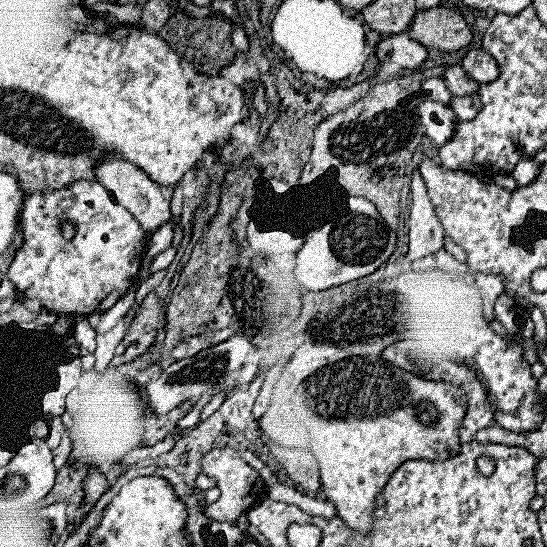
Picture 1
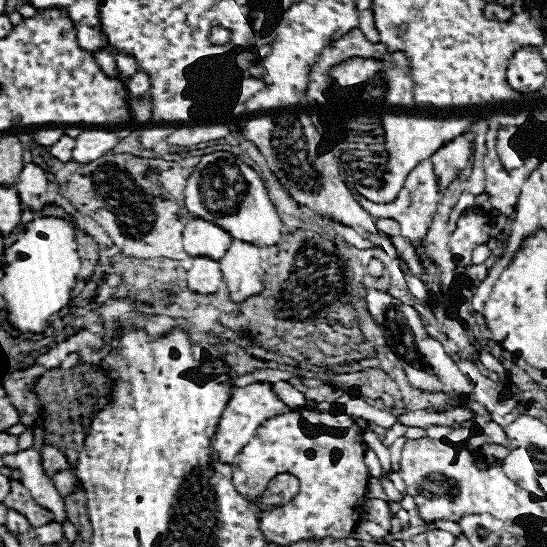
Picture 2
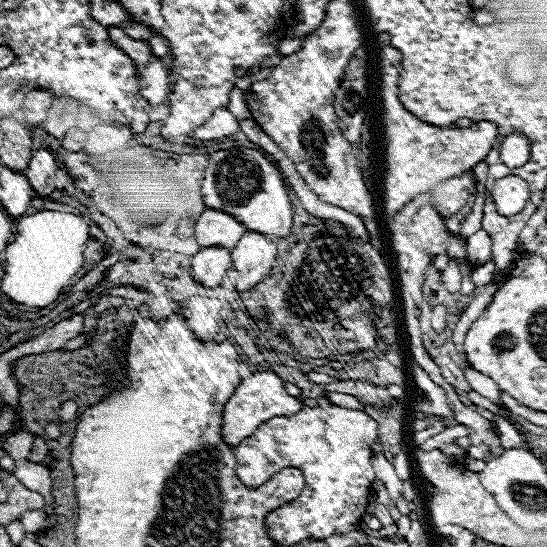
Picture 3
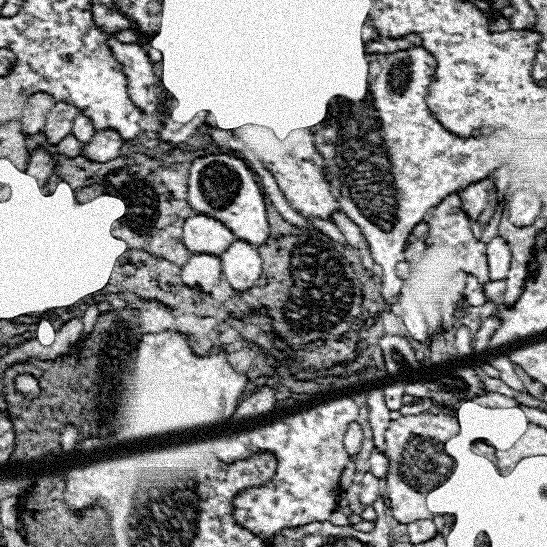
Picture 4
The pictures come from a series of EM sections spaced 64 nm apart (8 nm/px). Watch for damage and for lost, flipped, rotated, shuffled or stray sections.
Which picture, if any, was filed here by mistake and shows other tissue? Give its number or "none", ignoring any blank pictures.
none

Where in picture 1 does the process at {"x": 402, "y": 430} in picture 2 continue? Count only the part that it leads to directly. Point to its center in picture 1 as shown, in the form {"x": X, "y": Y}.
{"x": 85, "y": 336}

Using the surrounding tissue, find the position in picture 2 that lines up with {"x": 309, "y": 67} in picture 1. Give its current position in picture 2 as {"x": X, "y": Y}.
{"x": 70, "y": 286}

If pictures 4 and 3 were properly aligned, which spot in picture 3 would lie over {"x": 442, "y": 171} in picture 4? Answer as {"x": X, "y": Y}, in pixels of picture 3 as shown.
{"x": 418, "y": 161}

